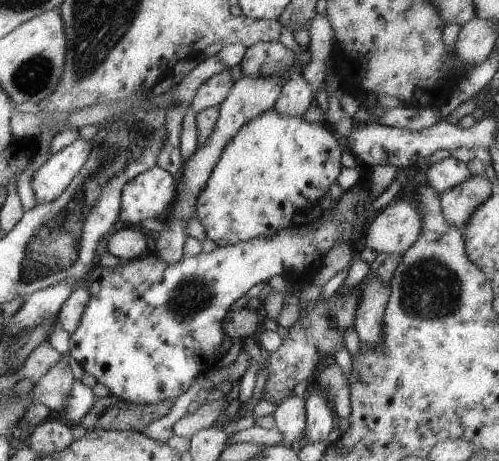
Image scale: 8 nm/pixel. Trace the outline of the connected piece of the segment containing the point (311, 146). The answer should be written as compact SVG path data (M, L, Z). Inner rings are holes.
M273 109L243 126L224 147L205 189L197 198L195 209L206 237L218 246L230 246L256 237L270 236L293 225L293 216L298 212L307 212L311 203L319 201L341 173L343 147L333 135L334 132L328 125L312 124L302 117L280 116Z

